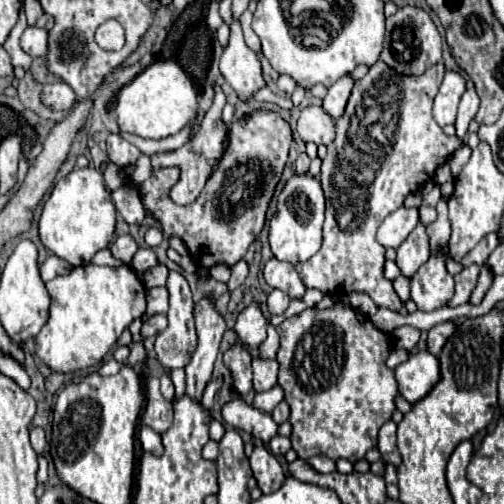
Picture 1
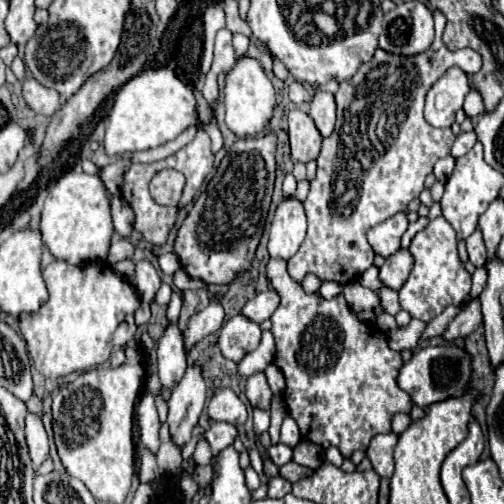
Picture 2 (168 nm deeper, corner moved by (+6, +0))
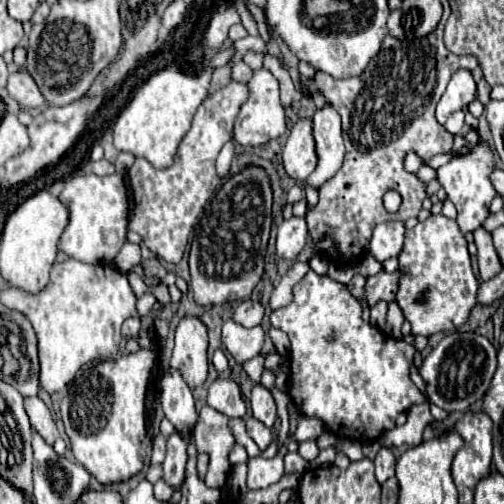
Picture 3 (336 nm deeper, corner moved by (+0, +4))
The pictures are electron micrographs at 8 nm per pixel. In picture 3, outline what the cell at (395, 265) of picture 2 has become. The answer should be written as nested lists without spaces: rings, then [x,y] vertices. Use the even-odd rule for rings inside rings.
[[[378,272],[374,276],[368,276],[368,282],[364,286],[362,304],[368,308],[372,308],[380,300],[390,304],[390,300],[394,300],[398,292],[398,278],[400,278],[398,272],[392,272],[392,274]]]

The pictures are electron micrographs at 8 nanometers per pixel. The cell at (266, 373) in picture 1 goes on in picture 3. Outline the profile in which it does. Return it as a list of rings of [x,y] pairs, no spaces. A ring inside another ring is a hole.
[[[256,384],[254,390],[252,390],[250,406],[252,406],[252,416],[256,420],[260,420],[268,428],[274,426],[274,420],[276,420],[278,414],[276,414],[276,402],[274,402],[268,388],[264,388],[262,384]]]

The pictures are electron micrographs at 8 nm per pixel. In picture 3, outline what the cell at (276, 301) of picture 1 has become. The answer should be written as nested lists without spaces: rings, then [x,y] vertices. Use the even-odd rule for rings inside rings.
[[[244,300],[238,304],[236,312],[234,312],[234,320],[238,324],[242,324],[244,328],[254,328],[254,326],[260,326],[262,322],[262,316],[264,316],[264,308],[260,302],[254,302],[254,300]]]

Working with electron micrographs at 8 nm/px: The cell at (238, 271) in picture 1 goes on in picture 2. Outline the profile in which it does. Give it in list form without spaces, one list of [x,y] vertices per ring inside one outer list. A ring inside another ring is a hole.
[[[216,296],[210,306],[196,316],[190,318],[188,328],[184,330],[184,340],[186,340],[186,350],[190,350],[196,342],[200,342],[204,336],[220,330],[224,324],[224,308],[220,304],[220,296]]]

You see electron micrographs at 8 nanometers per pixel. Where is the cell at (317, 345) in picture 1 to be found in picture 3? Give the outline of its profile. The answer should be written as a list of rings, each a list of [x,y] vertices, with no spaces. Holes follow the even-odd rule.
[[[308,270],[308,274],[294,288],[294,300],[286,308],[274,310],[270,314],[270,322],[290,338],[290,398],[300,414],[320,418],[324,426],[338,438],[346,438],[348,434],[348,438],[354,440],[356,436],[360,440],[376,440],[386,430],[396,426],[396,416],[400,412],[424,402],[422,392],[410,380],[410,362],[416,354],[414,346],[404,340],[392,340],[378,328],[366,324],[362,320],[360,302],[344,284]]]

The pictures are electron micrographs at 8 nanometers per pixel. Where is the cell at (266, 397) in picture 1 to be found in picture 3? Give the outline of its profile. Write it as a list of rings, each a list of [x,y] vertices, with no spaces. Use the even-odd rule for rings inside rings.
[[[248,418],[246,420],[246,430],[248,430],[248,436],[258,444],[260,450],[266,450],[272,442],[272,432],[270,428],[266,428],[262,422],[258,422],[256,418]]]

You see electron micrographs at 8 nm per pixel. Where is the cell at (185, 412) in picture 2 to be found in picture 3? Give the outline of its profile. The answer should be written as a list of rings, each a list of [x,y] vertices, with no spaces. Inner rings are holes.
[[[174,432],[168,438],[168,452],[166,452],[166,460],[162,464],[162,480],[172,486],[174,490],[180,488],[182,480],[184,480],[184,464],[186,464],[186,448],[188,444],[182,440],[182,436],[178,432]]]

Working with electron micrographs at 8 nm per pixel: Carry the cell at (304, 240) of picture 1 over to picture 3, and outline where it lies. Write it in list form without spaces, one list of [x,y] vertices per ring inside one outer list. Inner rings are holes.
[[[290,218],[284,220],[278,228],[276,238],[276,254],[286,260],[296,260],[296,256],[306,246],[306,220],[304,218]]]

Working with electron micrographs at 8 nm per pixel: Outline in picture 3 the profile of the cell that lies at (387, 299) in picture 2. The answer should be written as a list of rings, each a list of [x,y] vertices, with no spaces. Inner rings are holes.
[[[390,302],[390,304],[388,304],[388,316],[386,316],[386,334],[388,334],[388,336],[394,336],[396,340],[402,338],[402,334],[400,334],[402,322],[404,322],[402,310],[398,308],[396,302]]]

